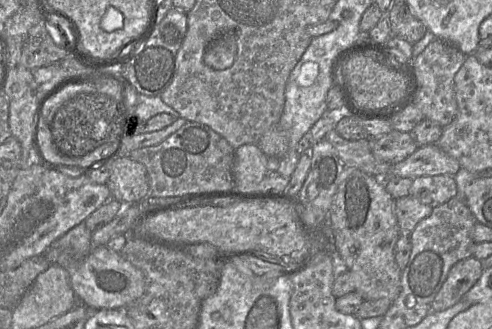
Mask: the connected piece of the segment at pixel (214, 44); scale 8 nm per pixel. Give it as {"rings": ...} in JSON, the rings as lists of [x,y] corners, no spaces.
{"rings":[[[234,33],[216,34],[206,47],[203,61],[214,70],[230,68],[237,55],[237,39]]]}

